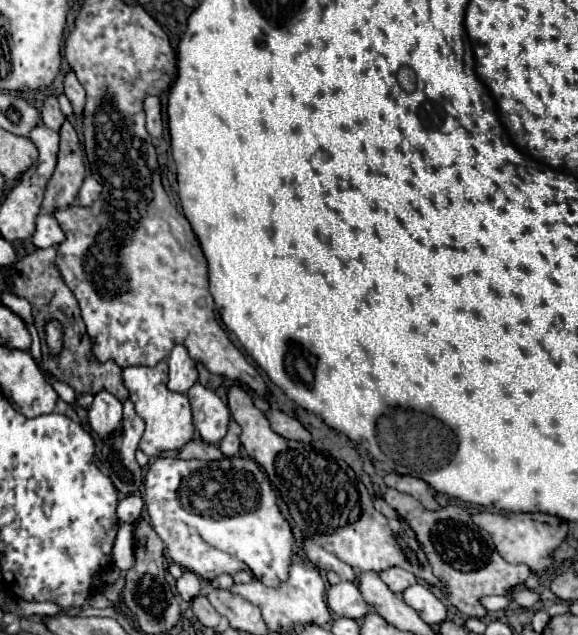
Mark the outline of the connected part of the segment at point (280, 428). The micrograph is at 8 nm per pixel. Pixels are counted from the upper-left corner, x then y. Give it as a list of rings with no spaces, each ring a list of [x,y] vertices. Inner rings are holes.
[[[270,410],[266,412],[266,418],[272,424],[272,430],[276,430],[280,436],[288,438],[288,440],[298,440],[298,442],[310,442],[312,436],[310,432],[292,416],[284,414],[282,410]]]

